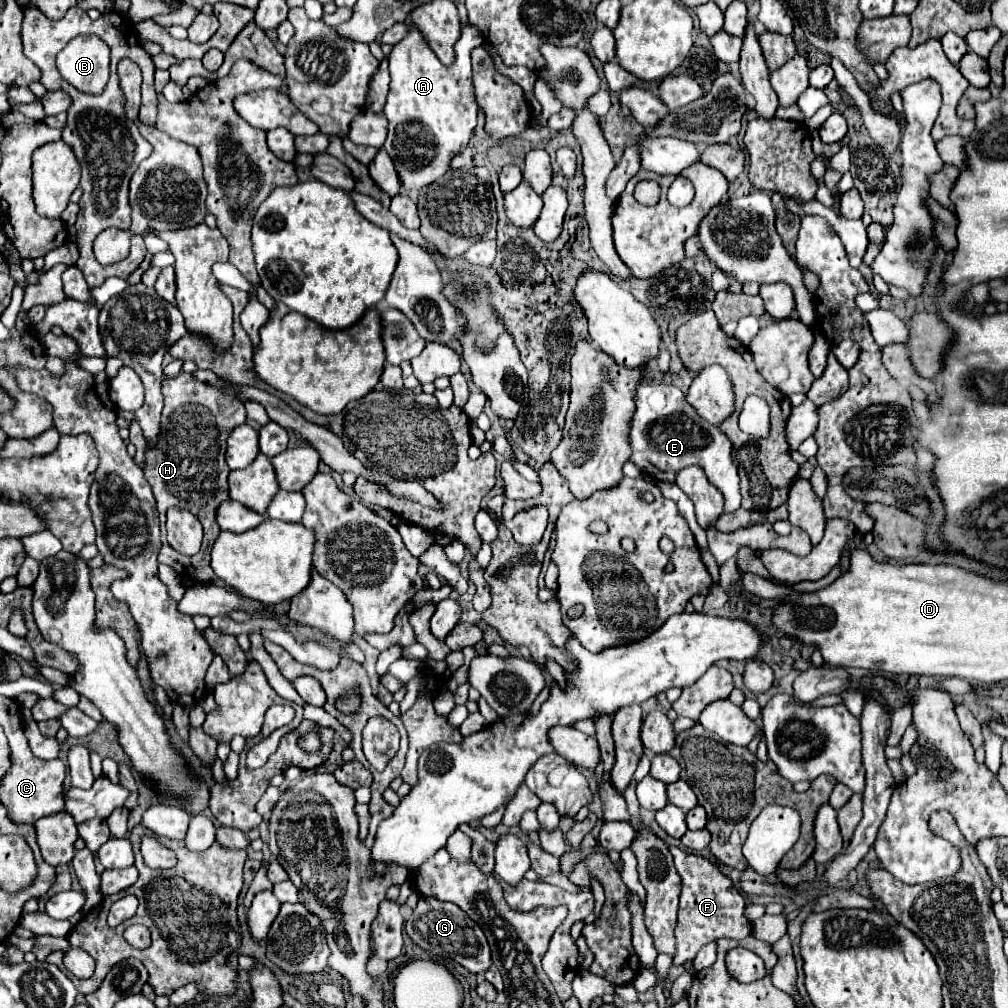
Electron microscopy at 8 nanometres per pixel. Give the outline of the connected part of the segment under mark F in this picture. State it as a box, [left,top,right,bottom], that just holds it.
[669,846,751,966]

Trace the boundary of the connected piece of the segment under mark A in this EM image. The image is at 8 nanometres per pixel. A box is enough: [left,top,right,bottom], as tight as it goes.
[383,20,485,190]

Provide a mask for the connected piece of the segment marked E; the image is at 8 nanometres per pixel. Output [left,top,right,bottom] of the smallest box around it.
[629,384,741,512]

